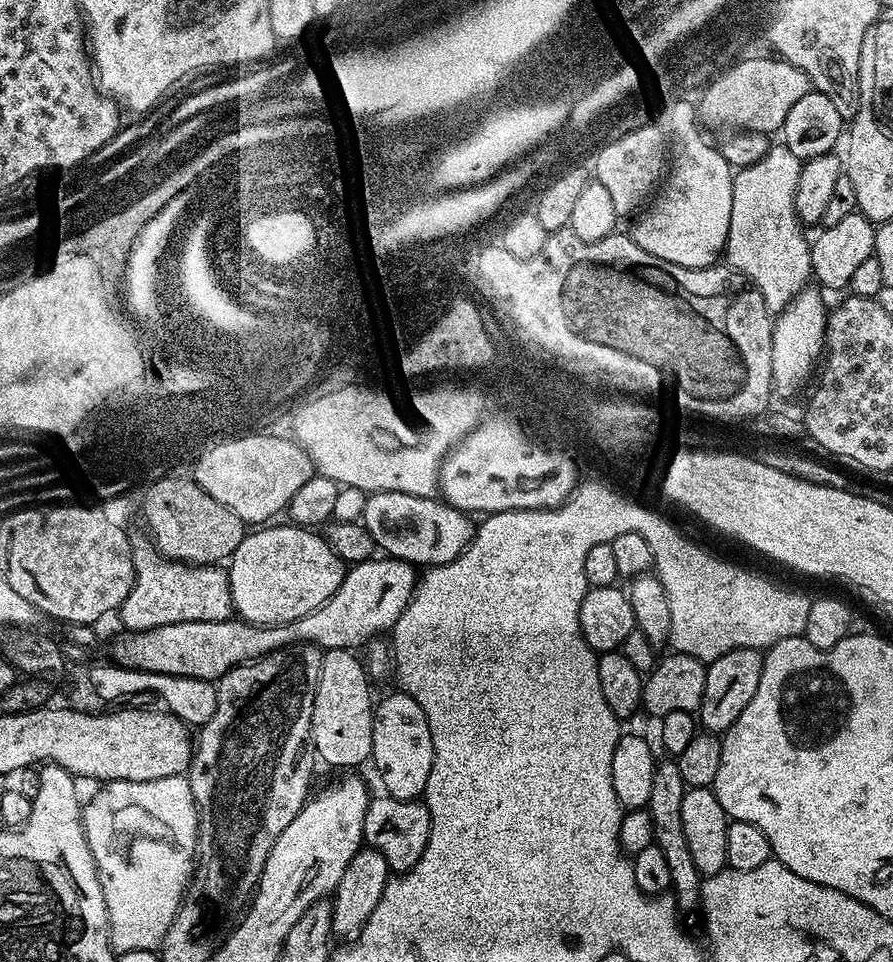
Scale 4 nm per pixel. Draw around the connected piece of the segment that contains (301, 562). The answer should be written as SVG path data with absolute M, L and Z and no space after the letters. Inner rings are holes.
M283 523L249 531L232 551L227 565L226 583L231 607L248 625L287 626L293 620L301 620L321 608L344 581L345 561L328 545L323 535L301 528L299 524Z

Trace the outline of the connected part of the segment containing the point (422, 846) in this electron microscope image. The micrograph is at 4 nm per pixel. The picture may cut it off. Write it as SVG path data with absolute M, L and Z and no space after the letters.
M387 794L373 795L368 801L364 819L364 844L377 848L393 873L403 874L412 869L422 858L430 838L432 819L423 799L399 800Z

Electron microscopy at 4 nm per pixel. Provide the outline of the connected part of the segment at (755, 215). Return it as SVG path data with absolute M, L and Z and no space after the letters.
M776 142L761 160L739 169L732 178L726 260L728 256L727 263L751 281L776 310L790 303L813 279L810 240L804 237L805 229L796 215L801 163L783 143Z

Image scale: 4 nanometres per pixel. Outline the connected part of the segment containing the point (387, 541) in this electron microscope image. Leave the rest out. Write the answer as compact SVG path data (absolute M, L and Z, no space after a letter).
M373 492L365 499L362 523L373 545L393 560L407 560L413 566L435 566L454 562L468 549L474 535L473 517L460 512L443 499L401 492Z

